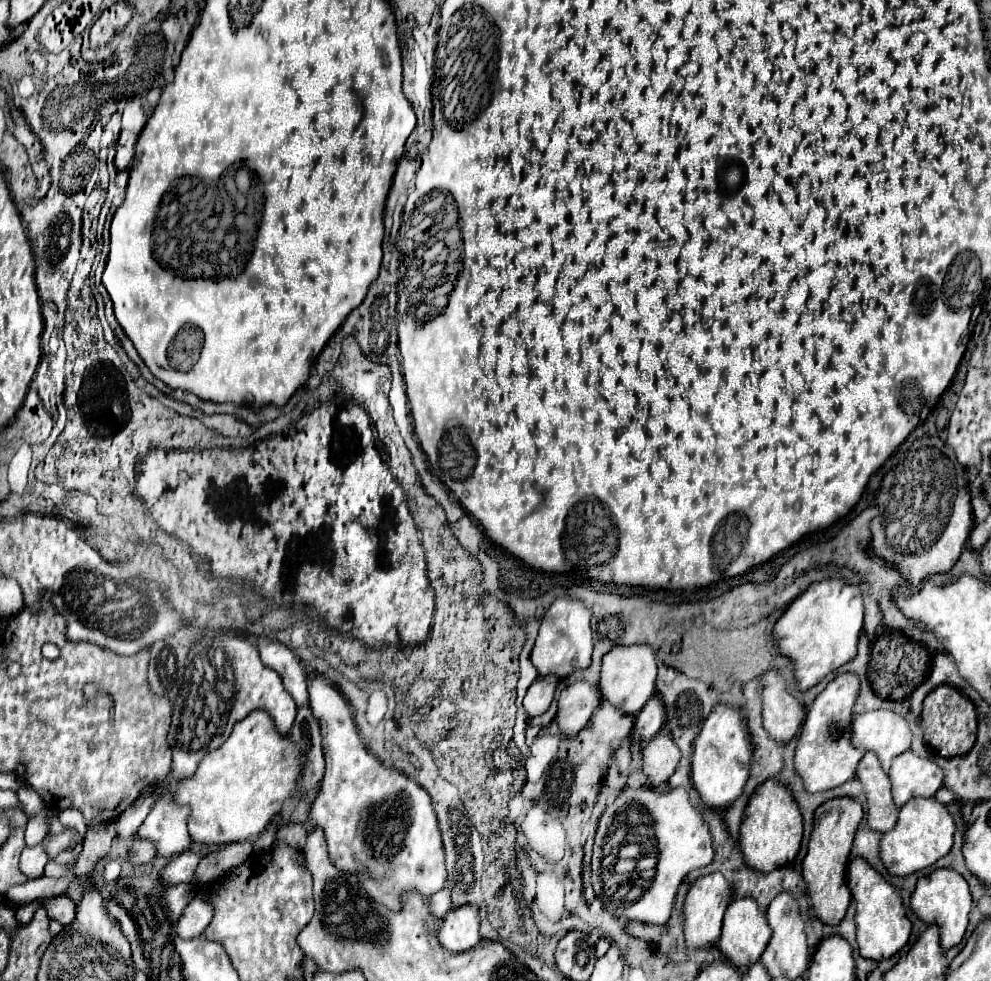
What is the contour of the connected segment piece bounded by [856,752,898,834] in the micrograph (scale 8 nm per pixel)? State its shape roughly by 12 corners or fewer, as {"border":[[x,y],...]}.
{"border":[[866,752],[856,768],[868,802],[868,826],[896,826],[890,778]]}

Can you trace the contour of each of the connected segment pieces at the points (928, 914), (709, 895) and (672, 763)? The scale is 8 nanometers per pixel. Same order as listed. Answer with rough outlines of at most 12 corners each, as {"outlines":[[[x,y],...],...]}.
{"outlines":[[[956,870],[918,878],[912,912],[962,942],[972,896]],[[720,872],[684,900],[686,948],[718,942],[732,890]],[[658,734],[642,756],[654,788],[668,782],[680,762],[670,734]]]}

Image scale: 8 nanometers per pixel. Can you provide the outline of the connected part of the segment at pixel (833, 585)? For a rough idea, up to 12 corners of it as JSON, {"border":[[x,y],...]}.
{"border":[[842,580],[808,586],[774,626],[808,690],[856,656],[864,606]]}

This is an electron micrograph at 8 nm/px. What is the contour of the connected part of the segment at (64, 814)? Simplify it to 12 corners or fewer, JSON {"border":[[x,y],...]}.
{"border":[[74,808],[60,812],[66,828],[76,828],[80,836],[86,832],[82,814]]}

